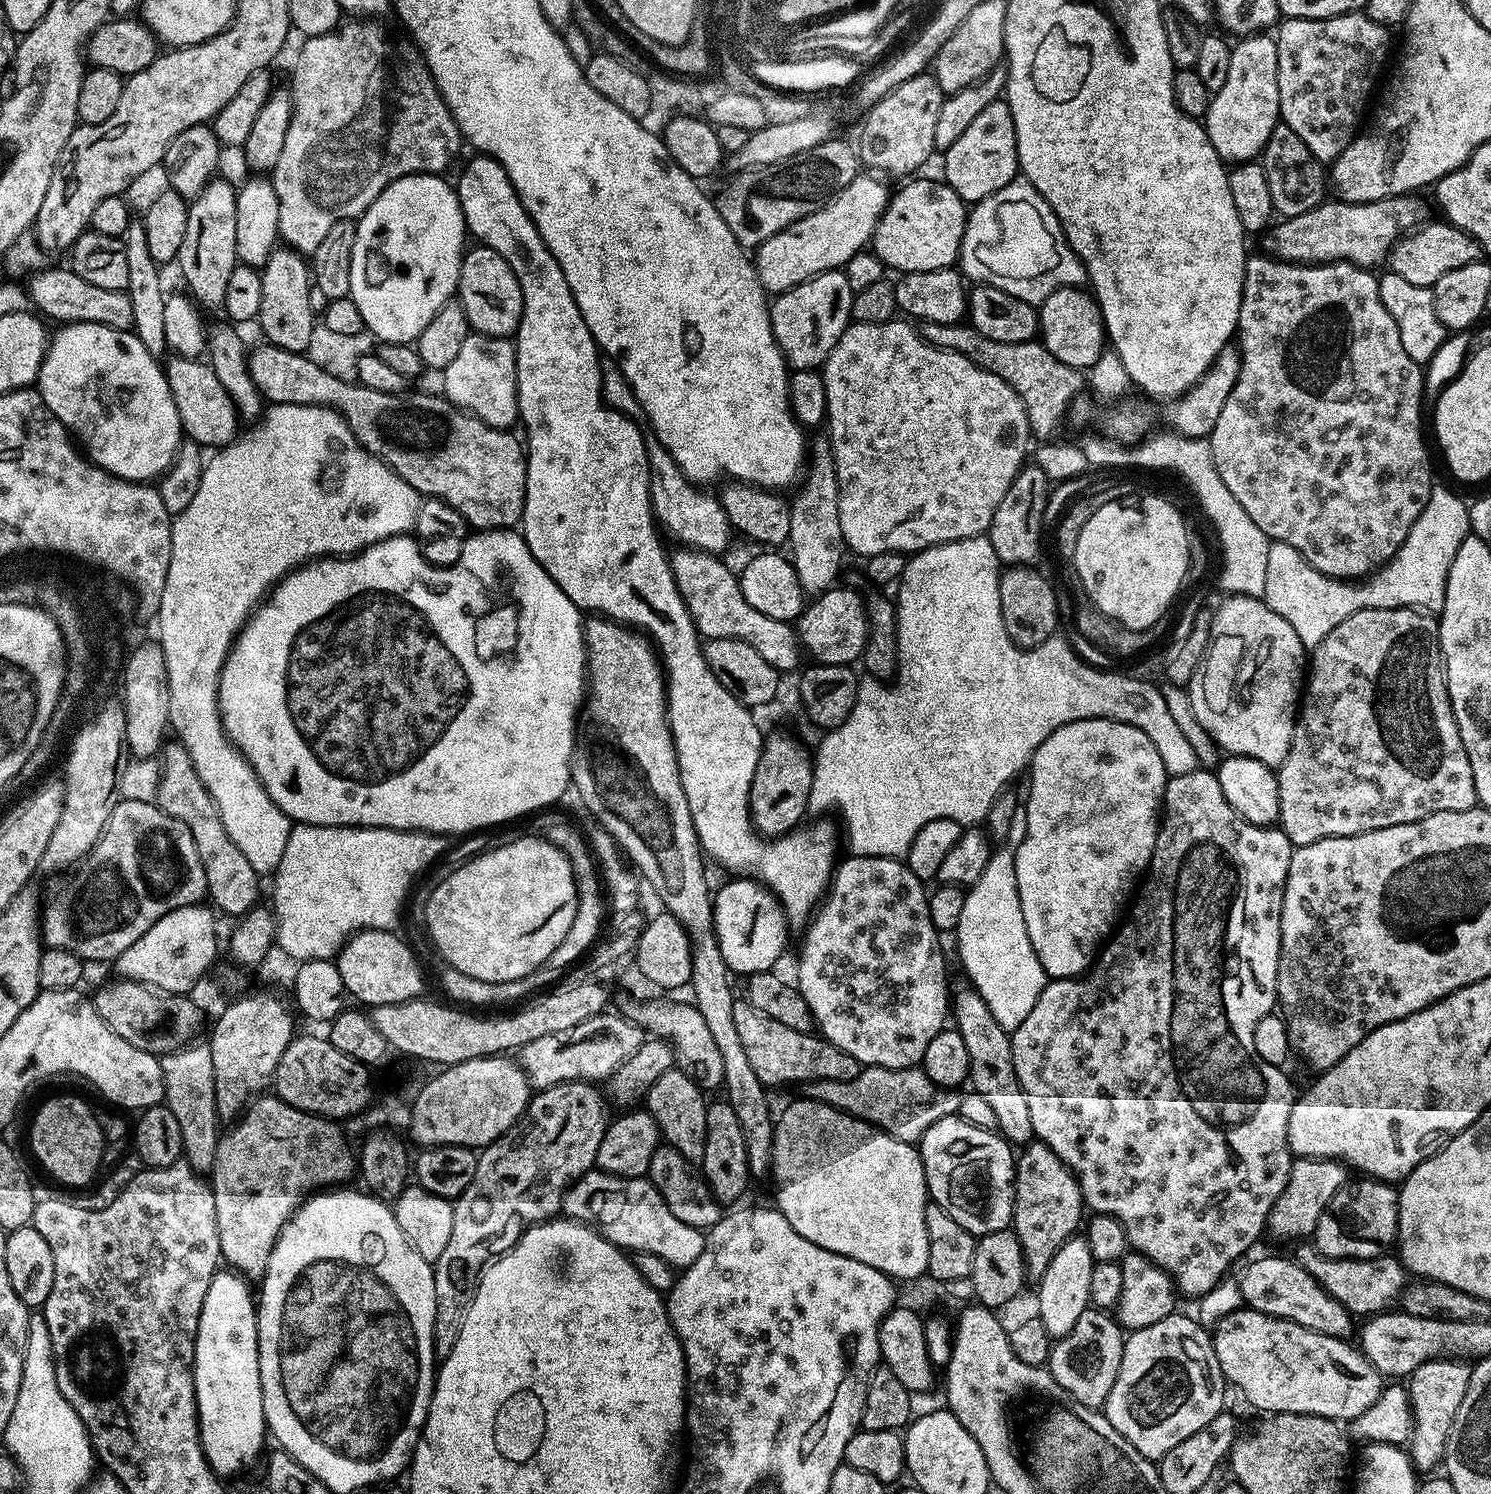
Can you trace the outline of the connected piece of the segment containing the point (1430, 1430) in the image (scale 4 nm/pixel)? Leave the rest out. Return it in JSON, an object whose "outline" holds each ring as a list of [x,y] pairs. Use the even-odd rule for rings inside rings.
{"outline":[[[1455,1358],[1427,1360],[1407,1377],[1406,1387],[1412,1403],[1412,1437],[1407,1442],[1406,1451],[1417,1473],[1428,1474],[1441,1467],[1450,1426],[1454,1426],[1454,1414],[1458,1414],[1458,1406],[1462,1406],[1472,1367],[1471,1363]]]}

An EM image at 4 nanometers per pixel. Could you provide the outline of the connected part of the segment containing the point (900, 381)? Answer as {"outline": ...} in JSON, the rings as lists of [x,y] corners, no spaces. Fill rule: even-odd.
{"outline":[[[904,318],[887,320],[884,324],[849,323],[848,329],[844,331],[842,338],[838,338],[834,350],[824,359],[822,365],[828,407],[826,428],[829,428],[827,431],[830,433],[832,457],[836,460],[838,478],[838,522],[842,522],[842,538],[847,551],[857,552],[860,558],[883,552],[915,554],[923,548],[935,548],[937,544],[949,544],[962,538],[985,535],[994,518],[994,510],[998,510],[998,502],[1006,498],[1006,490],[1010,490],[1014,478],[1025,467],[1028,443],[1033,443],[1034,440],[1024,404],[1018,394],[1014,394],[1014,390],[1006,386],[1006,382],[1002,382],[1002,378],[982,370],[962,354],[934,347],[911,326],[913,327]]]}

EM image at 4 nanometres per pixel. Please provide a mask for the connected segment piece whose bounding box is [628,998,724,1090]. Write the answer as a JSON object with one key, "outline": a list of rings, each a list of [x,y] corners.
{"outline":[[[655,998],[649,1001],[637,1001],[636,1010],[629,1011],[628,1017],[644,1029],[649,1037],[669,1041],[674,1053],[675,1067],[679,1068],[694,1081],[701,1090],[719,1089],[724,1082],[722,1053],[710,1035],[710,1029],[702,1014],[698,1014],[695,1003],[671,1004],[668,1000]]]}

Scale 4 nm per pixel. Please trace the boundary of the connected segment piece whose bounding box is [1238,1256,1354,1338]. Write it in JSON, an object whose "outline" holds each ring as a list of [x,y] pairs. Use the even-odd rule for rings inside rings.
{"outline":[[[1260,1256],[1257,1260],[1251,1260],[1247,1261],[1249,1264],[1245,1266],[1244,1273],[1239,1273],[1238,1276],[1242,1298],[1247,1307],[1267,1316],[1277,1316],[1283,1320],[1298,1322],[1298,1326],[1306,1326],[1310,1330],[1321,1332],[1327,1336],[1348,1338],[1351,1337],[1351,1332],[1353,1335],[1354,1324],[1352,1328],[1352,1323],[1354,1323],[1354,1317],[1352,1313],[1346,1310],[1346,1306],[1342,1306],[1342,1302],[1338,1302],[1338,1298],[1330,1295],[1295,1259],[1287,1260],[1284,1256]]]}

